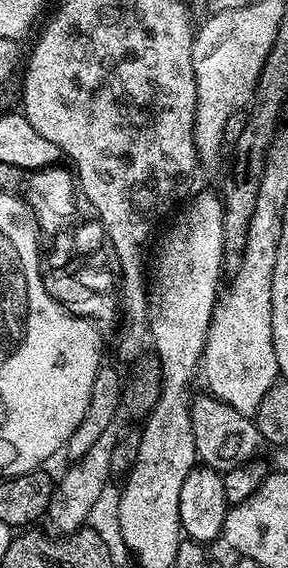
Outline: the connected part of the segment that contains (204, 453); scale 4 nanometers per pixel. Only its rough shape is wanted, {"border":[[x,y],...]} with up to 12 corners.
{"border":[[211,394],[191,401],[199,463],[226,473],[257,459],[255,419]]}

